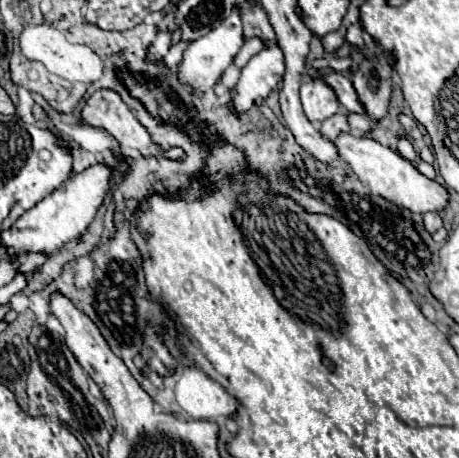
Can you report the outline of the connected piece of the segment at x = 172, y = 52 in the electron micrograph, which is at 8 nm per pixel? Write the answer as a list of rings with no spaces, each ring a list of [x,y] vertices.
[[[179,41],[179,43],[175,43],[175,45],[169,49],[169,53],[163,57],[165,65],[167,65],[167,67],[179,65],[179,63],[181,63],[181,57],[183,57],[183,51],[185,51],[185,47],[187,47],[187,43],[185,43],[185,41]]]

